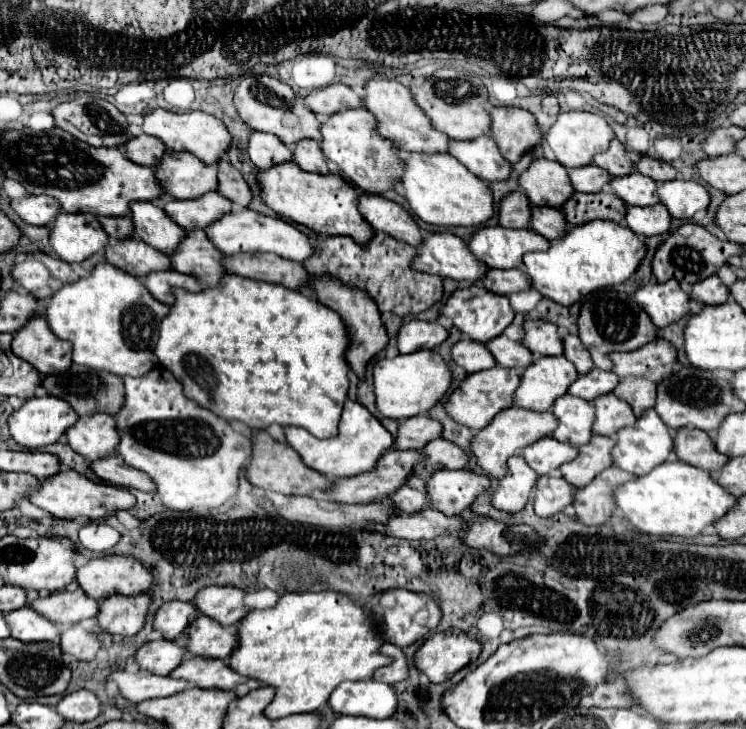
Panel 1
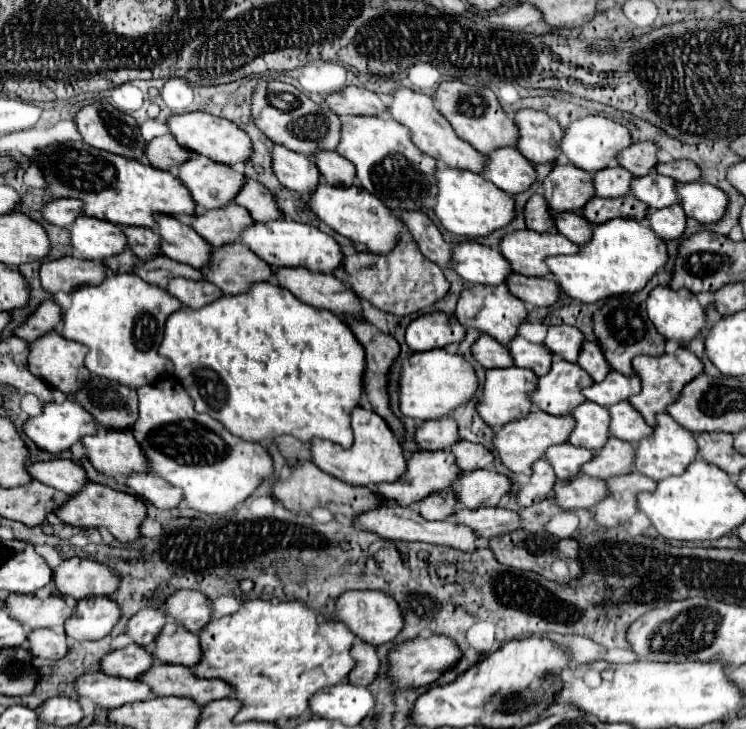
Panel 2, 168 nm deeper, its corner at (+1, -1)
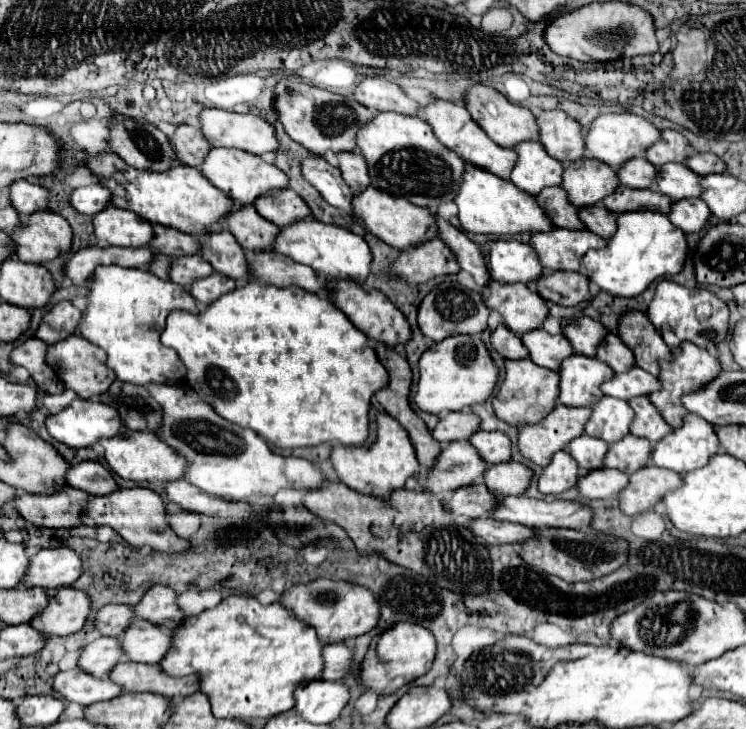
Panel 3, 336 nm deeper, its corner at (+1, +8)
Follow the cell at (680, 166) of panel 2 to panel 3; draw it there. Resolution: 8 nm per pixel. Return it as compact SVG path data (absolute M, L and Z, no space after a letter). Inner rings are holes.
M694 153L684 161L696 175L710 175L710 173L724 173L724 163L714 153Z

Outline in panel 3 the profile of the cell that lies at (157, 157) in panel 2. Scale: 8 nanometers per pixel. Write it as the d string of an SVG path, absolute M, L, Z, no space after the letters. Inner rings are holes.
M178 125L174 135L170 137L170 145L174 147L176 161L190 167L198 167L202 163L202 155L210 151L210 145L206 143L206 139L202 139L198 127L190 125Z

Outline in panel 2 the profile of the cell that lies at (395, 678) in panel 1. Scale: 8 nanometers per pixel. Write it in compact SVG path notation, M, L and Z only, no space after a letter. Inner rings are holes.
M356 638L352 644L352 656L354 656L356 668L354 668L354 672L350 672L348 682L368 686L376 678L378 666L380 666L378 656L376 656L376 648L372 644L366 644Z

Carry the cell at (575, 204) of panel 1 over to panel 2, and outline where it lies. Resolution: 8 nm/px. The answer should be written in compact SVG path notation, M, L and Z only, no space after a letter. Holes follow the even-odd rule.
M626 194L620 198L598 198L594 196L582 210L582 216L592 224L604 224L612 218L634 218L644 220L646 218L646 204L642 204L638 198Z

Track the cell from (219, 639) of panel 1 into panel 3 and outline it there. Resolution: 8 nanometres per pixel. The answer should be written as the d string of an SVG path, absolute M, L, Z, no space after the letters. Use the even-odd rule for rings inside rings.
M134 619L122 637L122 647L126 647L126 659L138 663L160 663L174 643L172 631L154 625L144 619Z

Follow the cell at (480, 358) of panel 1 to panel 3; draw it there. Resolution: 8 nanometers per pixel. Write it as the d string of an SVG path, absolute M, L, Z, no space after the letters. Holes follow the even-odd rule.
M502 323L492 331L490 345L504 359L524 359L526 357L526 349L522 347L520 337L514 335L512 331L508 331Z

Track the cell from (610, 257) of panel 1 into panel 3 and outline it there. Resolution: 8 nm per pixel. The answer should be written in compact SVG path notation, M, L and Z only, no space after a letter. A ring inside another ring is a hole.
M628 211L616 217L616 233L604 249L588 251L582 257L584 275L602 291L618 297L640 295L654 279L680 273L686 259L686 235L658 211Z

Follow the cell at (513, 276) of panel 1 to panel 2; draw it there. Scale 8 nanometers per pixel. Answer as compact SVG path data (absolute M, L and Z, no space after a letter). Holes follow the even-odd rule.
M512 274L506 282L508 290L522 298L528 306L554 306L560 300L560 288L552 278L526 278L522 274Z

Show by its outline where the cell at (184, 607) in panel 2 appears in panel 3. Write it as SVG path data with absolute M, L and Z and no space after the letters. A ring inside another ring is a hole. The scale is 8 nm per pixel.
M154 585L146 591L142 601L134 605L134 613L138 619L146 619L168 629L178 629L186 619L178 607L178 593L168 585Z

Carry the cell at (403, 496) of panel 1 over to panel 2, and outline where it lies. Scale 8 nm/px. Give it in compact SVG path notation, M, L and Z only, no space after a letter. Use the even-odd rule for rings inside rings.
M444 490L418 502L418 512L426 520L446 520L456 512L458 500L454 500L454 490Z

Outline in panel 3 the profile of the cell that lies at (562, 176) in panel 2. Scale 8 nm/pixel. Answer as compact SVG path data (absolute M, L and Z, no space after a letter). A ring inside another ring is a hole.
M578 159L564 167L562 189L574 207L598 205L618 187L616 173L596 159Z

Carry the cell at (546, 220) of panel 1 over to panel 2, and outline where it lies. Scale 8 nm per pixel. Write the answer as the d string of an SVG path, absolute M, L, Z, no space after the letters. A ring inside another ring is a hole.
M558 212L554 216L554 222L556 222L556 230L578 246L586 244L586 240L590 240L592 236L592 224L586 224L586 220L582 220L582 214Z

